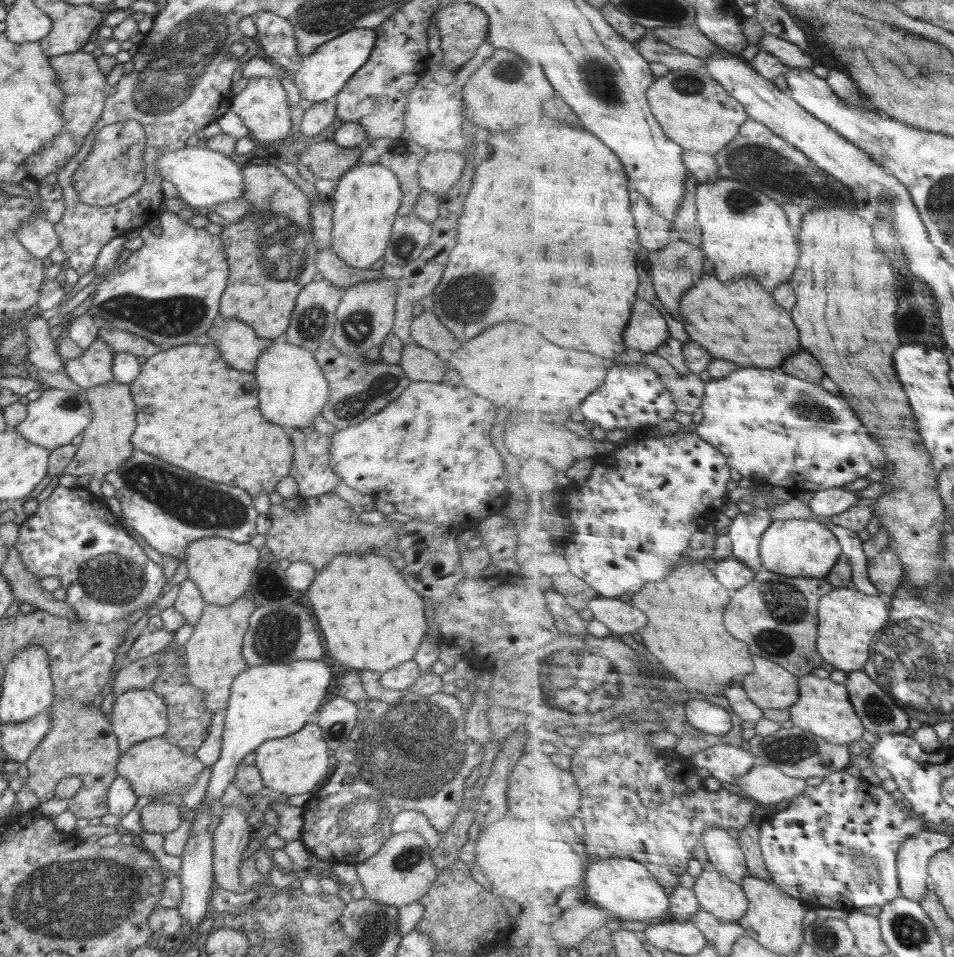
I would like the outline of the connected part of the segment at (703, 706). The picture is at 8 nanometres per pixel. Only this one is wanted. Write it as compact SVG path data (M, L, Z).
M692 700L687 704L687 719L711 735L726 735L732 730L732 718L723 706L708 701Z

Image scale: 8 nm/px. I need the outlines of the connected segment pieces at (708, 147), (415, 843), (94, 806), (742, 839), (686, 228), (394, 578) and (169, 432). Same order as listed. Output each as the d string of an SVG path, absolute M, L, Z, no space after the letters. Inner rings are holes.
M707 64L698 70L689 68L671 69L666 76L659 78L655 82L654 86L647 92L647 95L651 101L651 107L660 124L663 125L667 136L688 150L698 150L712 155L722 152L724 148L728 147L730 142L734 142L736 137L740 136L741 128L751 118L745 104L738 101L738 107L734 106L734 97L732 98L725 86L713 77Z
M419 832L392 833L370 858L356 865L357 878L362 882L365 897L396 909L417 903L437 877L438 870L431 855L429 844Z
M74 700L63 703L54 701L44 711L49 712L51 727L26 762L29 772L26 783L30 790L36 794L39 802L44 802L55 796L55 788L61 779L79 776L82 778L82 787L68 801L69 811L77 819L101 818L108 814L107 794L112 781L119 776L116 766L121 756L111 721L106 718L101 707L95 708L91 704L80 704Z
M752 821L735 835L737 835L739 843L746 853L751 873L761 879L773 882L773 876L768 870L761 847L761 825Z
M690 171L690 176L687 178L688 194L684 198L682 208L678 211L672 239L691 242L703 250L703 225L699 221L699 208L696 202L701 184L702 182L695 176L695 173Z
M374 552L333 556L314 577L306 596L312 602L312 616L316 614L330 656L334 656L348 670L374 670L381 675L402 662L414 660L418 646L430 627L429 620L425 618L424 598L406 584L400 570L392 565L388 557Z
M186 344L186 346L176 346L176 348L170 348L170 350L162 349L162 352L149 356L144 364L141 365L140 374L136 377L134 382L130 384L130 390L132 398L136 404L136 432L131 436L131 443L136 450L142 450L142 452L148 452L160 460L166 460L178 468L184 468L200 478L206 478L206 480L212 480L212 482L220 482L220 484L234 484L238 488L244 488L244 490L250 496L256 496L259 492L271 493L276 491L275 486L284 478L284 476L291 475L291 466L293 465L293 444L290 437L284 434L284 430L276 424L270 424L268 420L264 420L264 416L260 414L260 408L258 408L258 398L250 392L258 392L258 386L254 382L254 376L250 372L240 372L240 370L234 370L230 368L216 346L198 346L198 344Z

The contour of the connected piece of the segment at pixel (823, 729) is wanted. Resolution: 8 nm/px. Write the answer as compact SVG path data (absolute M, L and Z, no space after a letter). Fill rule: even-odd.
M810 673L800 678L800 687L802 687L800 701L789 708L793 714L794 726L813 732L834 744L850 745L853 741L863 740L862 736L868 730L855 709L855 704L852 703L846 685Z

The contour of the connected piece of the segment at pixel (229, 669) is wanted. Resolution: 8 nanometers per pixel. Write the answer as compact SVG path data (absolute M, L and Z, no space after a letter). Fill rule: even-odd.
M246 597L237 598L224 606L207 603L202 617L194 626L192 637L184 646L187 681L190 686L204 692L204 705L214 712L226 708L233 681L244 668L248 668L241 651L243 637L249 628L250 616L255 612L255 607Z

